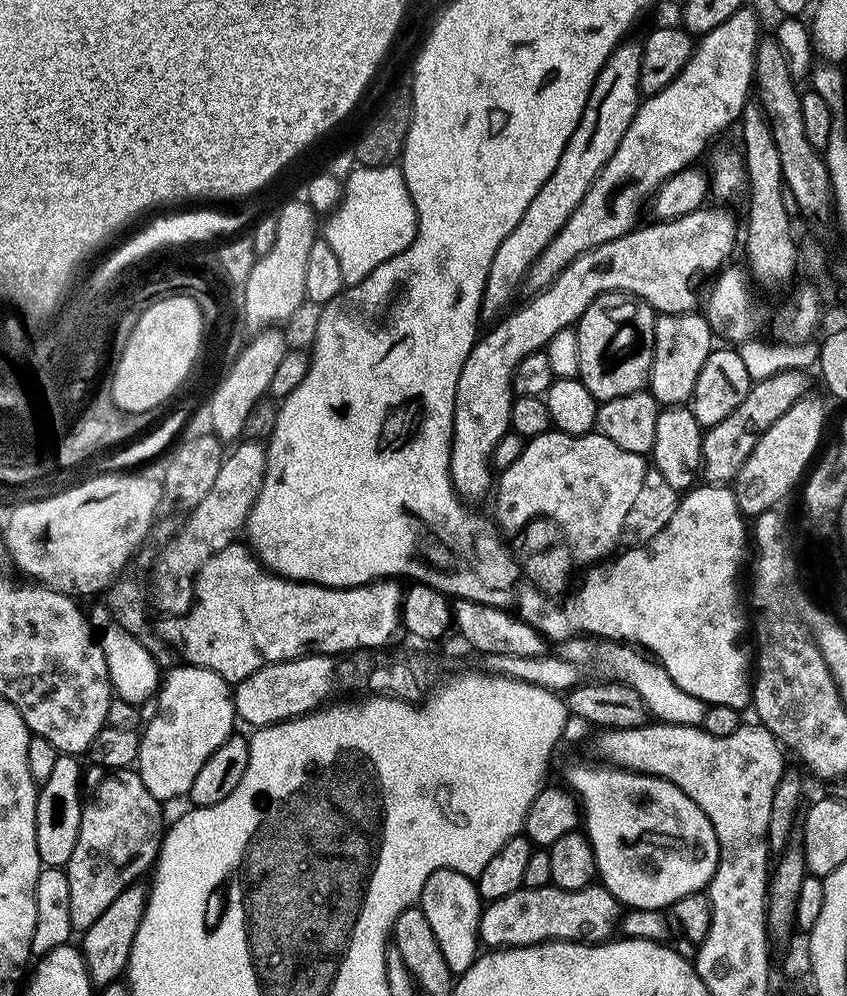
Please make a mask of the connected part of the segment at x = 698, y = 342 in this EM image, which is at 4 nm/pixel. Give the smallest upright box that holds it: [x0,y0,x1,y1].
[647,310,714,405]

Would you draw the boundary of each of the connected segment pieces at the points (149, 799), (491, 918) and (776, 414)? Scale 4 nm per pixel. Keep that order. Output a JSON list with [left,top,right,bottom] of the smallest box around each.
[[66,770,166,930],[479,884,622,950],[700,369,813,485]]

